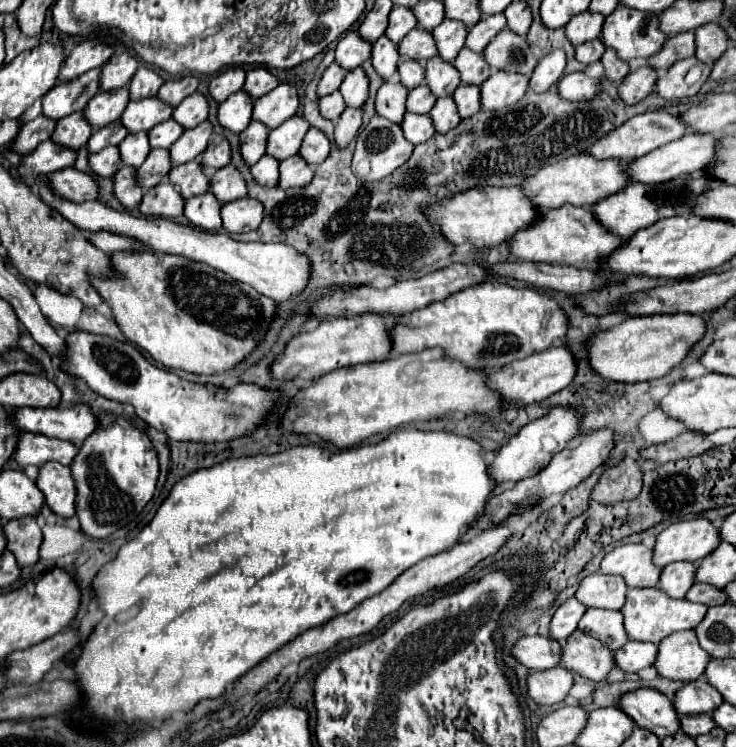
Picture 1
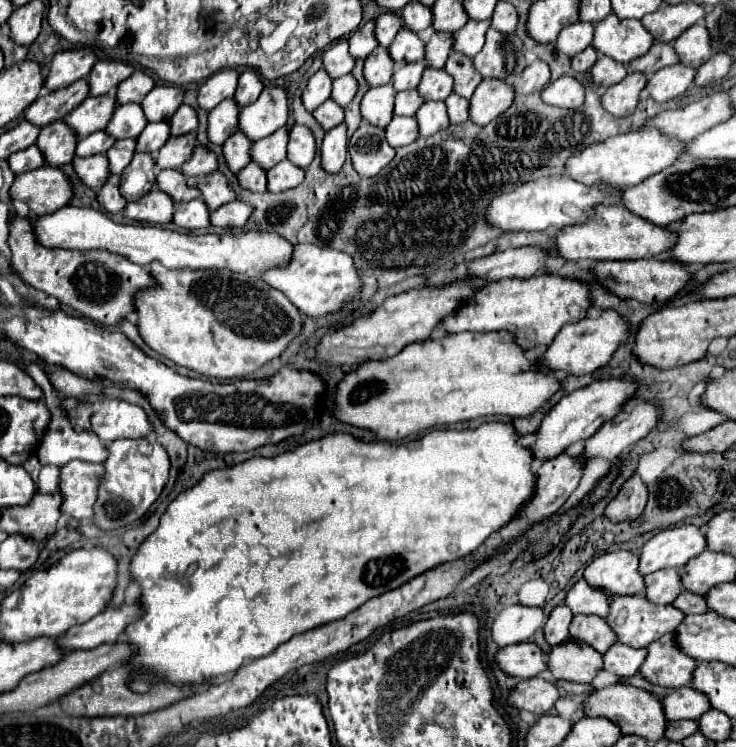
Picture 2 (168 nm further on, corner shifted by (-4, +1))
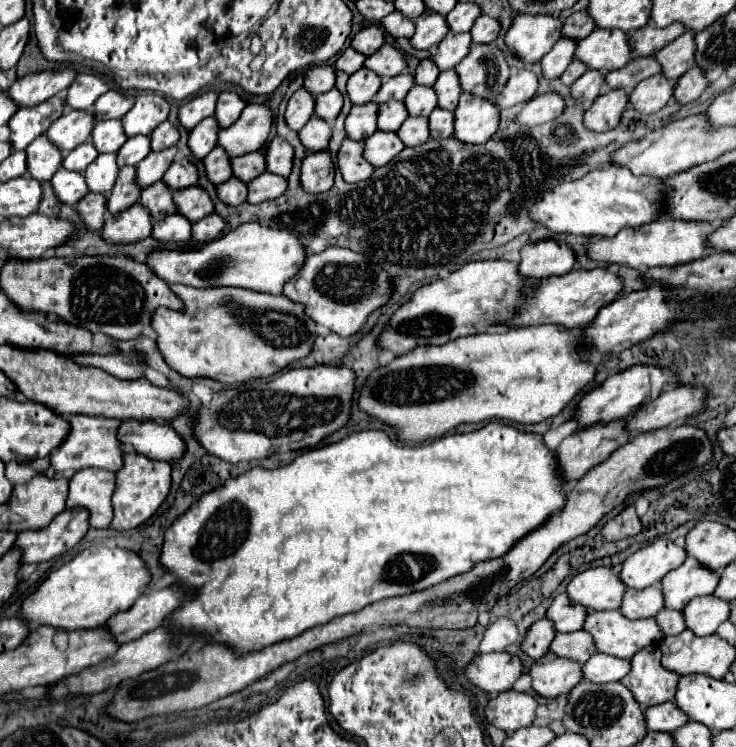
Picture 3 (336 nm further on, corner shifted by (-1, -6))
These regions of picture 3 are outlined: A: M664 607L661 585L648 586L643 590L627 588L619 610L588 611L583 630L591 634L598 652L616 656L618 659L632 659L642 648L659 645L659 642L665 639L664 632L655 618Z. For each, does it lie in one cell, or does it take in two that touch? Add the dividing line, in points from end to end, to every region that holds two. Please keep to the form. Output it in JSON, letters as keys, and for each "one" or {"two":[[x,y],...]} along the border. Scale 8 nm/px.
{"A":{"two":[[619,608],[624,615],[631,619],[654,617]]}}

